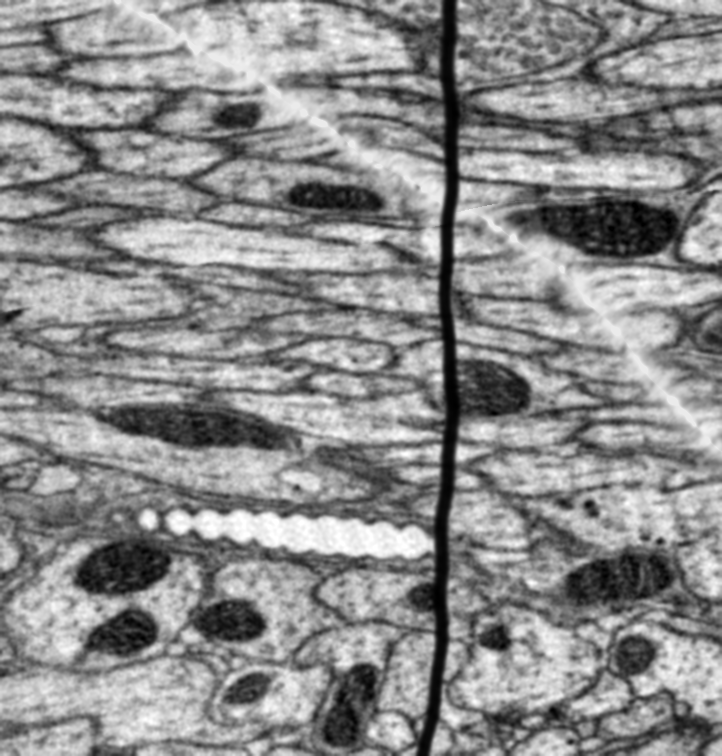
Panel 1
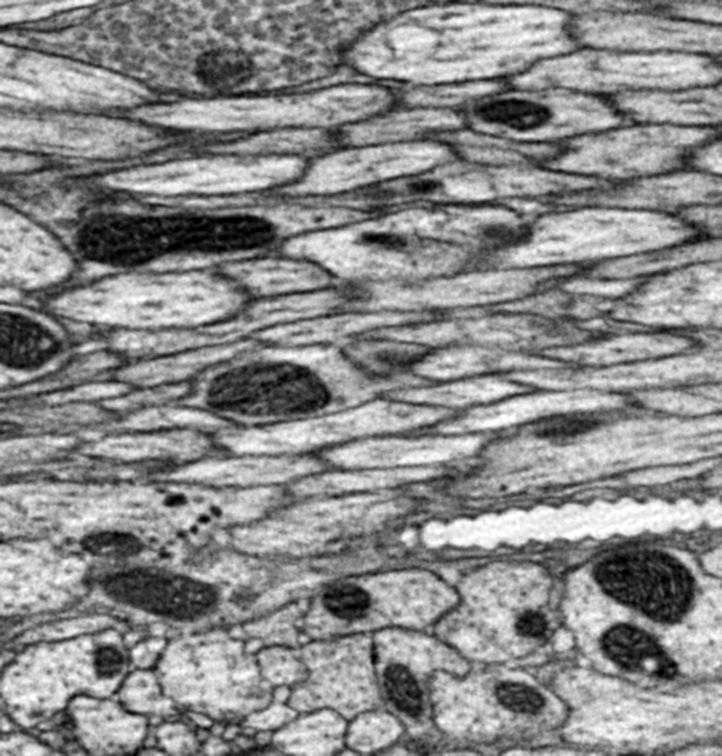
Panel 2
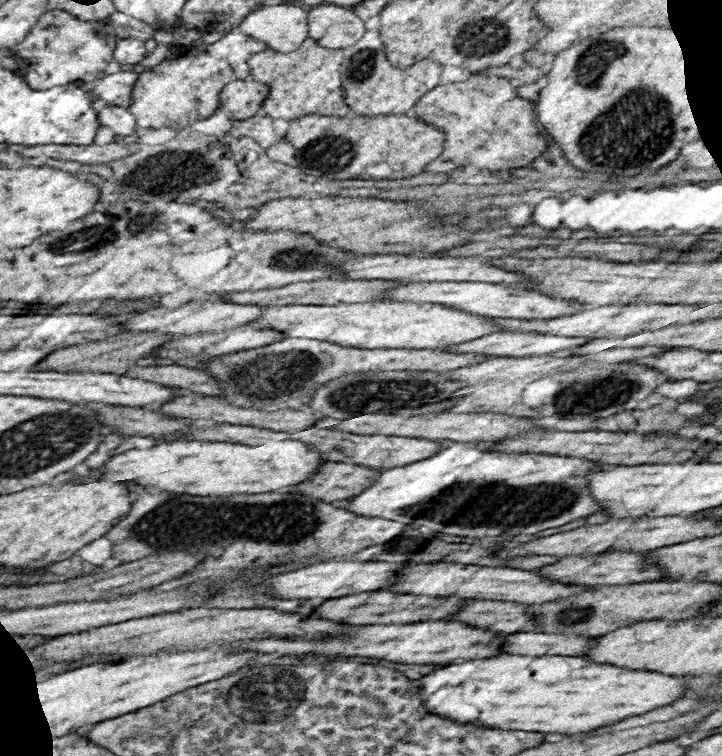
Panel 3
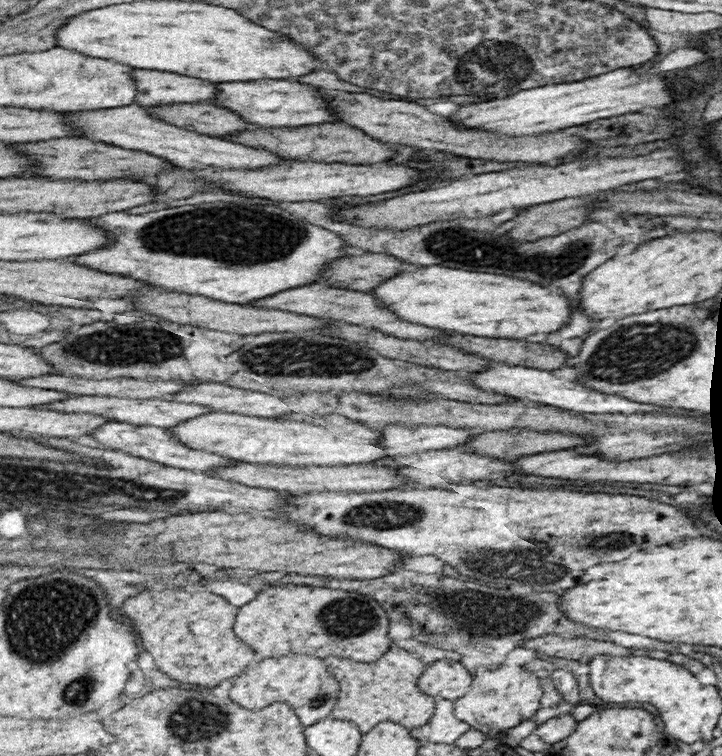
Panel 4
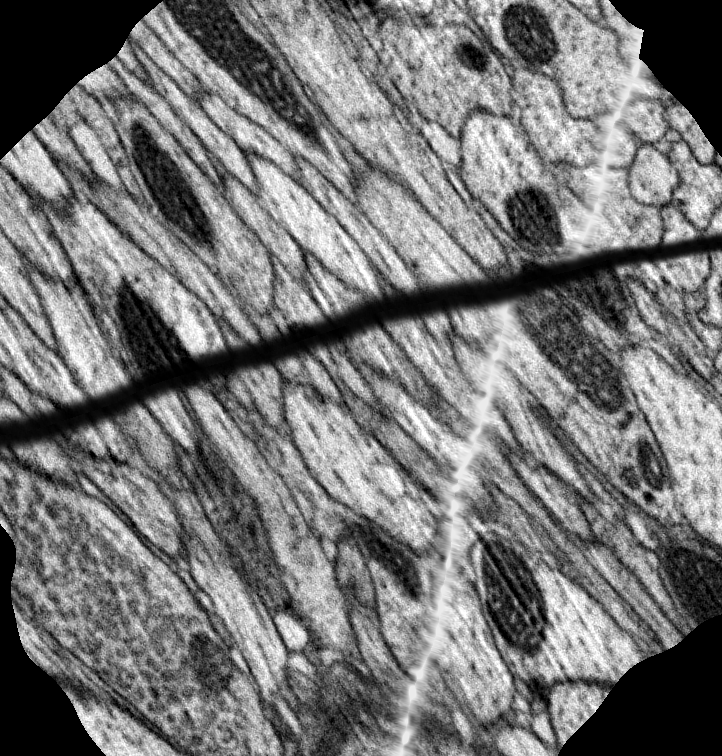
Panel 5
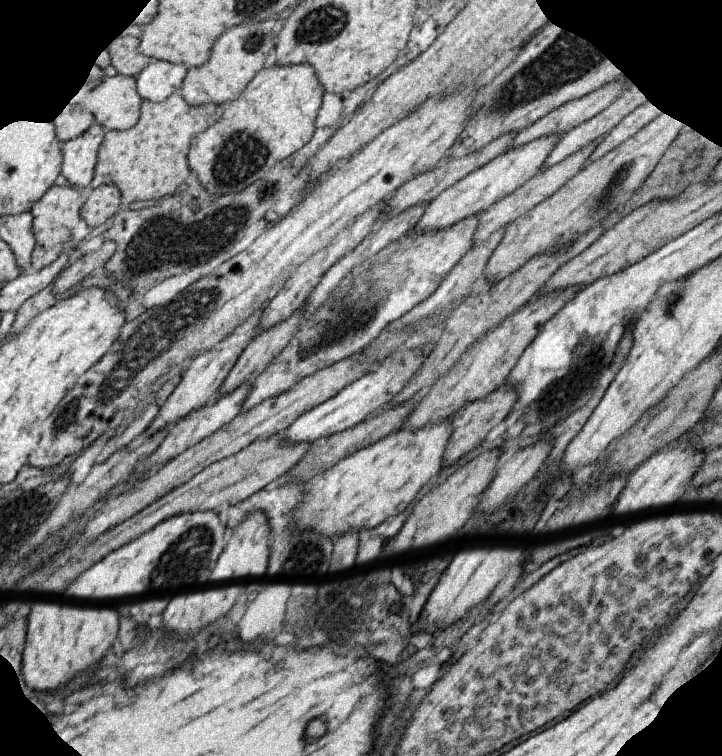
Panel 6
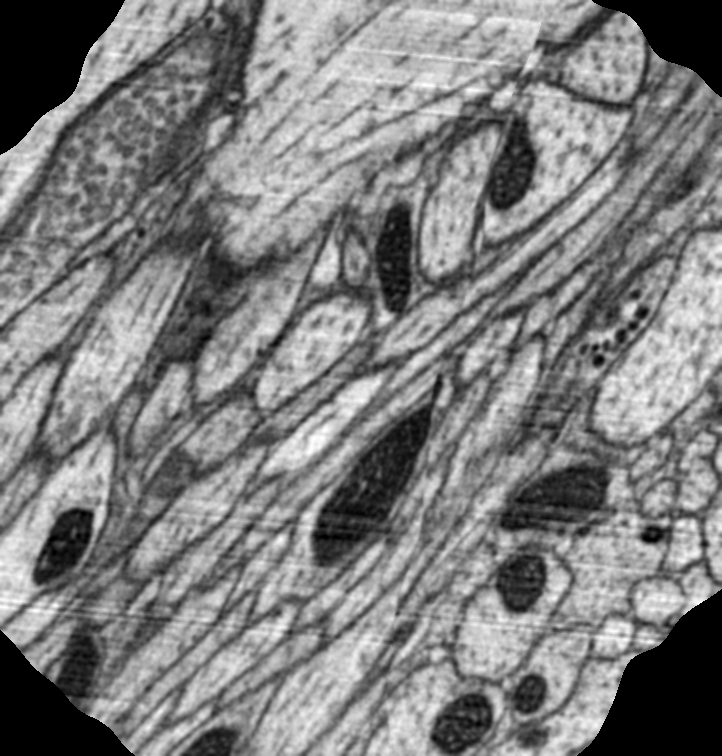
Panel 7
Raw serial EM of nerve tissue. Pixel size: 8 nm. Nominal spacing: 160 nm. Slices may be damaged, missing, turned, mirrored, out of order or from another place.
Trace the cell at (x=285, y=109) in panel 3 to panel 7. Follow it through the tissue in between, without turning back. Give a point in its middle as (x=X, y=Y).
(x=609, y=557)

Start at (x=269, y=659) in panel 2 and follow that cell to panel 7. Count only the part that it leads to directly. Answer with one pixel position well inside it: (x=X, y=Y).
(x=660, y=498)

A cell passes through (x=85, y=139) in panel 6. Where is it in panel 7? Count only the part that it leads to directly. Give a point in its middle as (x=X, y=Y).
(x=687, y=545)

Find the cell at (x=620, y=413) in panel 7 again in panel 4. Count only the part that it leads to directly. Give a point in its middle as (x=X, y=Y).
(x=702, y=589)

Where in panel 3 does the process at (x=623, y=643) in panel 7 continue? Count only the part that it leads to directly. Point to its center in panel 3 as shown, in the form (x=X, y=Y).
(x=333, y=26)

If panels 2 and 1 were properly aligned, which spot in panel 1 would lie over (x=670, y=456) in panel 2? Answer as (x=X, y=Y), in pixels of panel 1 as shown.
(x=73, y=459)

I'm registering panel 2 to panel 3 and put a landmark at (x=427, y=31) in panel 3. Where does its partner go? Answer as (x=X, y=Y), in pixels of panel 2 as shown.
(x=475, y=719)

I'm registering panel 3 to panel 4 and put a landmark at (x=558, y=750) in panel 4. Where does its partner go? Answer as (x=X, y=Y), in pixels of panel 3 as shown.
(x=124, y=35)

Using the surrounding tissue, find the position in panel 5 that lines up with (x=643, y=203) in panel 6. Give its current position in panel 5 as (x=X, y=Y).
(x=116, y=155)

